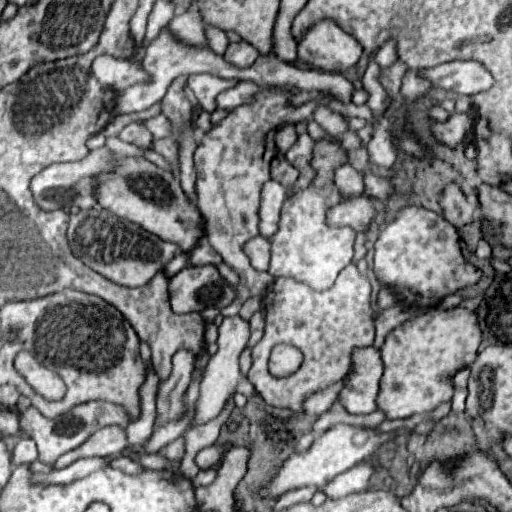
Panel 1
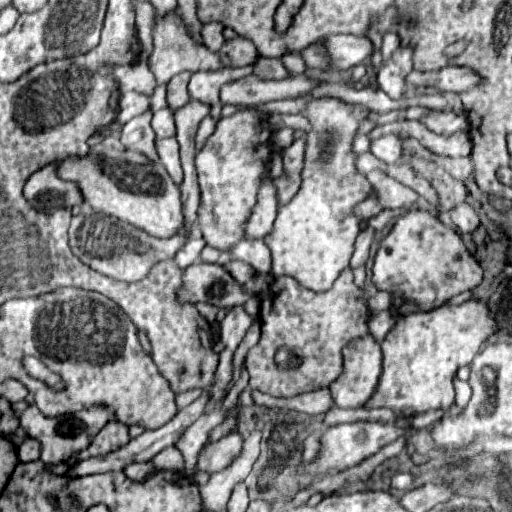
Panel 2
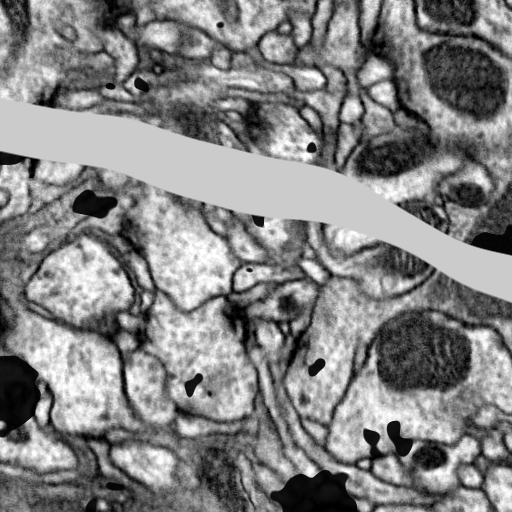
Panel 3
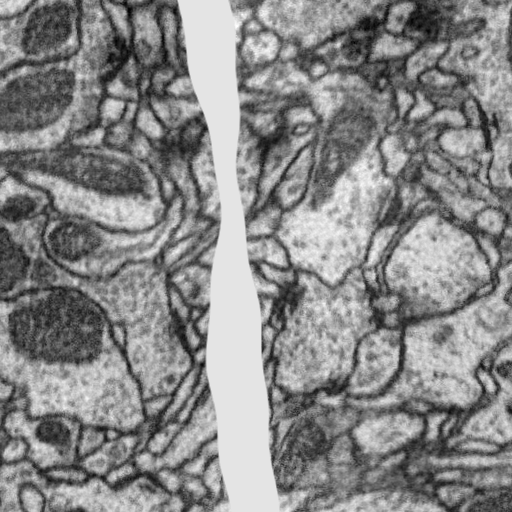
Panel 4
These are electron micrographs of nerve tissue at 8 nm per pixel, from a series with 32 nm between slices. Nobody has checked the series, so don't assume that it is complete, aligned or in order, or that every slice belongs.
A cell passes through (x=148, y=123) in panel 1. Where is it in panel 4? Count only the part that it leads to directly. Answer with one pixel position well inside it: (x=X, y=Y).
(x=146, y=122)

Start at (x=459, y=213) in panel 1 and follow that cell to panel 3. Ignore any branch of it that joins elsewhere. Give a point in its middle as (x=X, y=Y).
(x=34, y=242)

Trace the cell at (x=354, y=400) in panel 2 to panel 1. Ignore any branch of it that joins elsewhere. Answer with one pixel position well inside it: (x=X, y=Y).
(x=360, y=394)

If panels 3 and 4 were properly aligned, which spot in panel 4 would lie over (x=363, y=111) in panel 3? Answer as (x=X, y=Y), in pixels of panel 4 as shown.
(x=135, y=127)

